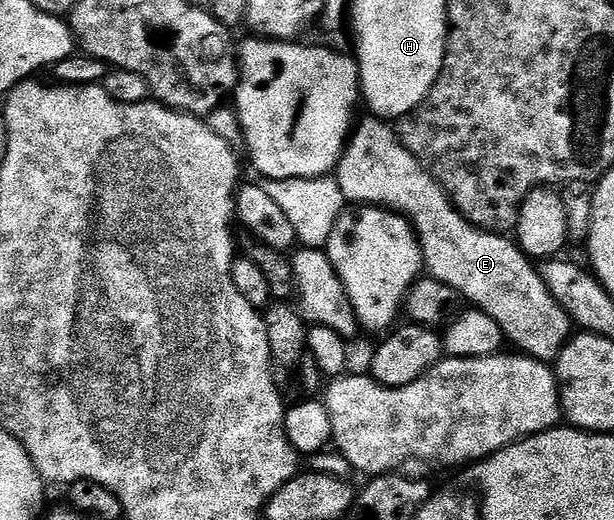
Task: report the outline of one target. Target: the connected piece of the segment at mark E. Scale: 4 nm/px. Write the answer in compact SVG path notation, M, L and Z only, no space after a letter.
M378 118L370 119L364 124L362 121L352 131L347 148L339 160L337 179L344 201L355 206L385 208L410 220L423 251L426 275L437 282L445 282L445 286L453 286L453 290L457 290L464 301L471 303L472 300L475 303L472 305L478 311L489 314L489 318L493 318L493 322L501 326L504 337L519 347L516 349L520 353L544 362L558 360L561 350L573 335L573 325L566 310L556 302L540 278L538 267L524 254L514 239L503 234L485 232L463 219L463 215L456 210L439 183L419 165L417 158L413 158L413 154L409 154L409 150L405 150L405 146L400 144L396 129Z

